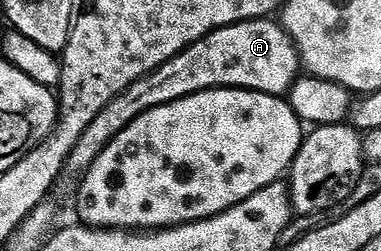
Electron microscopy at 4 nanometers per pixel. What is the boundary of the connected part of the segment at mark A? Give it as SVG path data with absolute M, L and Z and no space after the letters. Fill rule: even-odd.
M254 18L250 22L236 22L233 26L224 26L221 30L214 31L213 34L207 34L202 40L198 40L193 46L188 46L170 60L166 60L156 70L134 80L134 84L130 84L130 88L126 88L122 92L118 92L118 96L114 96L116 102L110 100L110 104L106 104L106 108L102 108L102 112L98 112L98 116L94 116L94 120L90 120L90 124L69 152L66 161L67 173L76 174L75 176L83 175L85 170L91 168L93 160L100 155L101 150L112 141L112 137L118 132L122 132L122 128L126 128L138 116L142 116L142 112L146 112L150 108L170 104L174 100L197 94L203 90L221 88L257 90L263 94L285 95L298 77L298 56L292 38L285 33L283 25L272 21L274 20Z

